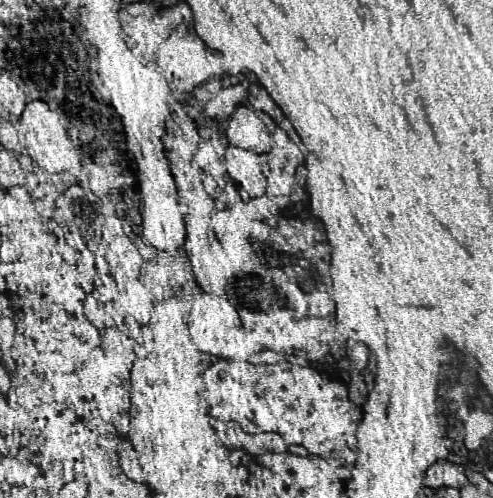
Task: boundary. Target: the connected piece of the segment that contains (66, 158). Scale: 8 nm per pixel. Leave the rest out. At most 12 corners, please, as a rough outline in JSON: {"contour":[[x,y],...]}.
{"contour":[[28,100],[20,134],[46,172],[70,164],[70,140],[46,102]]}

